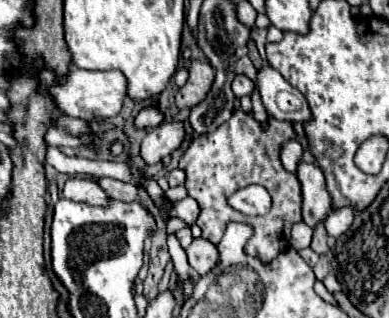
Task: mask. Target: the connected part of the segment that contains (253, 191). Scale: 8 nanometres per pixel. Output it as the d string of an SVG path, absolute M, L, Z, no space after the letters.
M249 185L249 187L243 187L239 191L235 191L227 203L235 209L235 211L241 211L245 215L253 215L253 197L269 197L265 187L259 187L259 185Z

